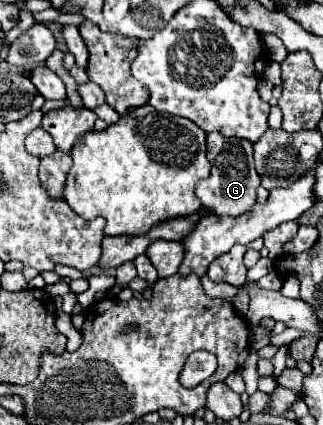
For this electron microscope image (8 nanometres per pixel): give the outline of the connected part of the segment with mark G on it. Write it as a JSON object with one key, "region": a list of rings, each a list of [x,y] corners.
{"region":[[[218,131],[206,135],[208,143],[208,161],[212,163],[212,175],[198,183],[196,195],[202,205],[214,215],[230,215],[238,217],[248,213],[256,205],[256,189],[260,185],[260,177],[254,167],[254,143],[248,139],[226,137]]]}

